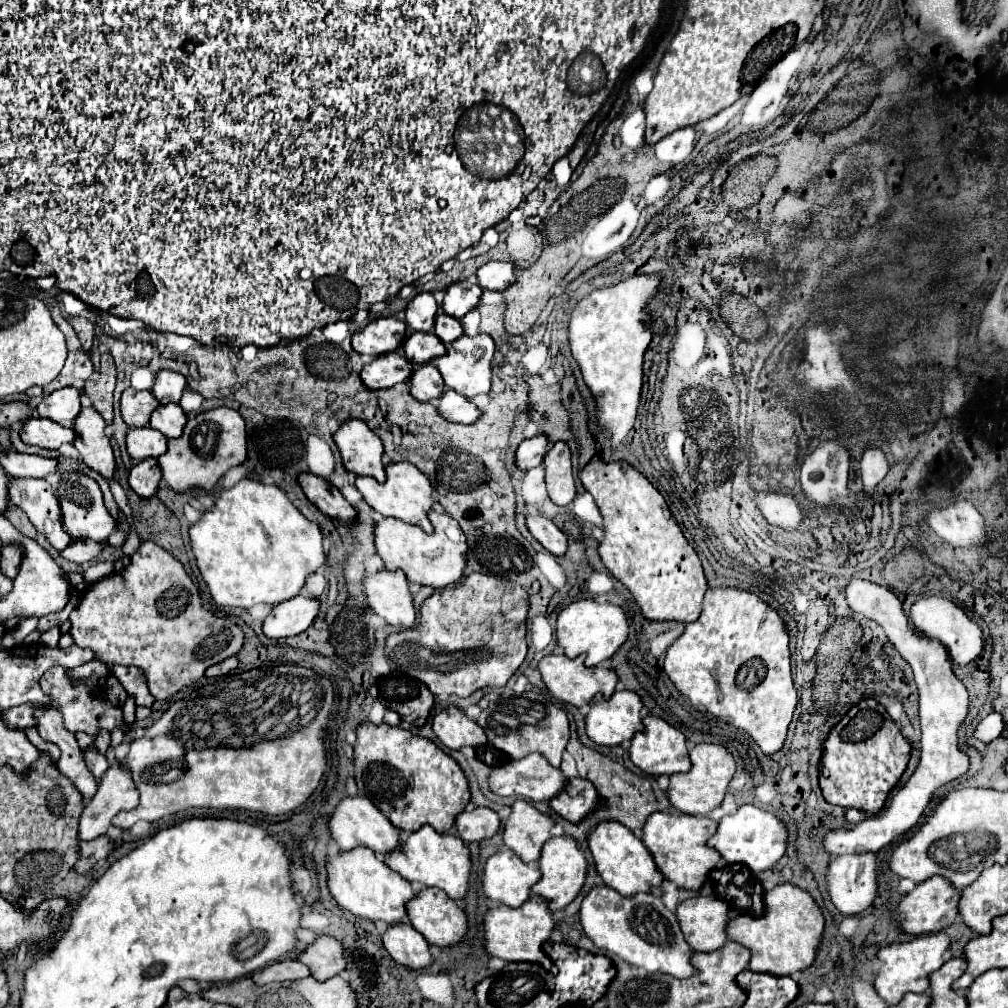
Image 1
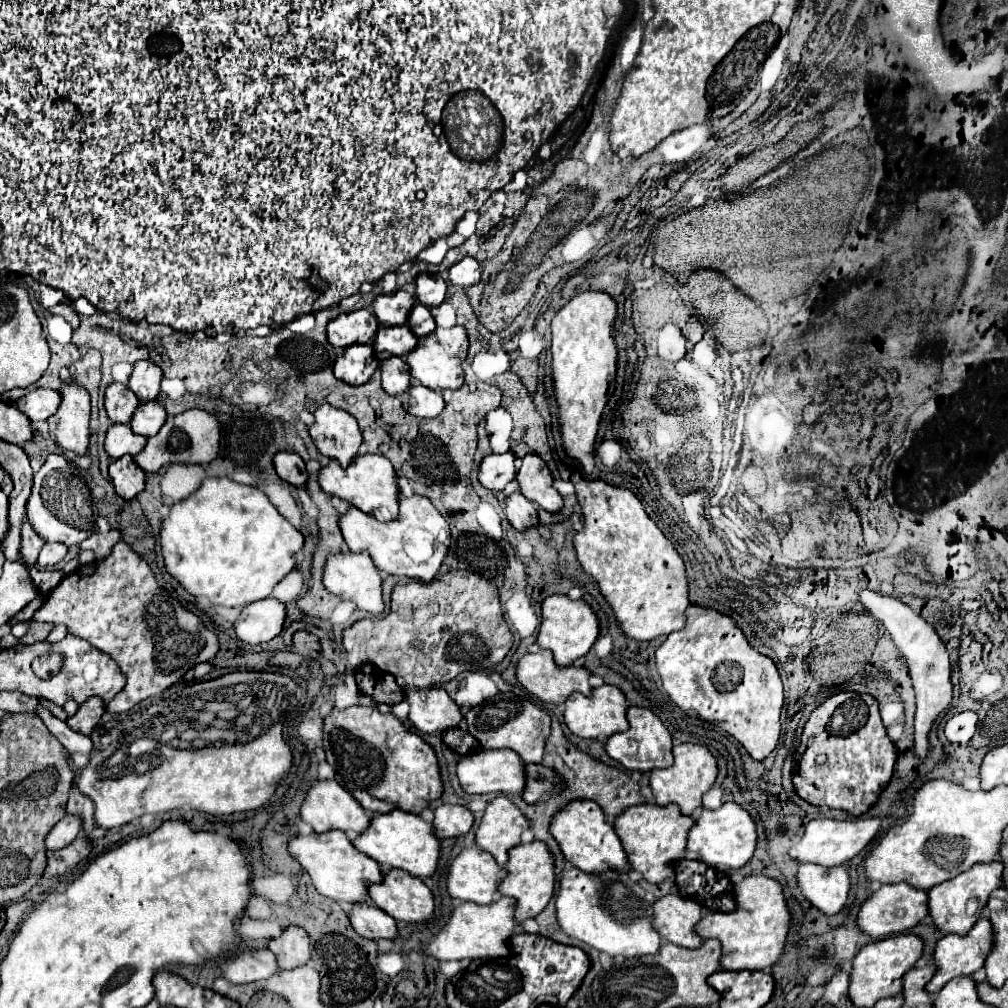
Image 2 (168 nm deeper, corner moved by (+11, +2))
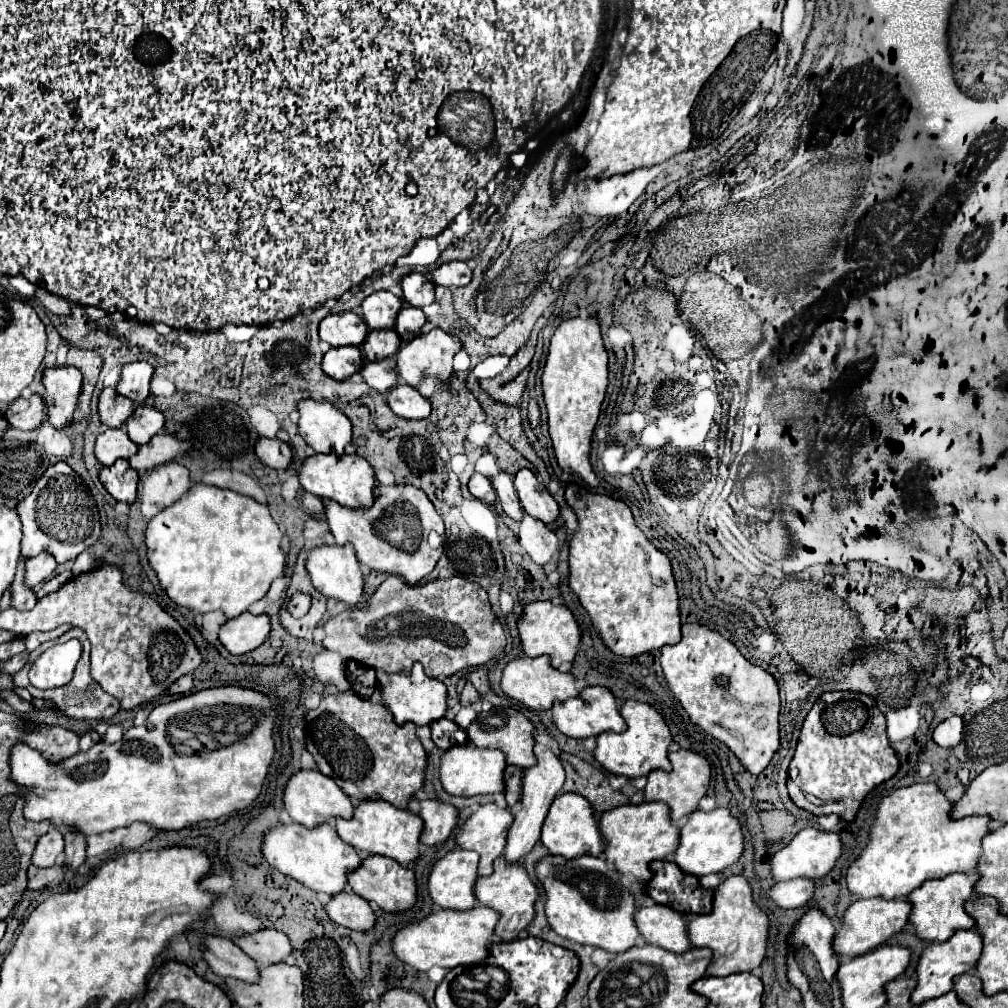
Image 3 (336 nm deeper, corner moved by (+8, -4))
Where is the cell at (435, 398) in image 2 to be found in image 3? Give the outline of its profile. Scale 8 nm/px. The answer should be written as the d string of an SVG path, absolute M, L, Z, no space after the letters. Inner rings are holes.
M394 385L386 393L386 403L396 415L406 419L426 419L426 415L432 411L430 401L408 385Z

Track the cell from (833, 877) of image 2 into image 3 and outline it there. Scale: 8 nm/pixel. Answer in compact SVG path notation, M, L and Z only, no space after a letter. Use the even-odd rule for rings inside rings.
M792 879L774 883L766 897L780 909L794 909L804 907L814 895L814 883L810 879Z

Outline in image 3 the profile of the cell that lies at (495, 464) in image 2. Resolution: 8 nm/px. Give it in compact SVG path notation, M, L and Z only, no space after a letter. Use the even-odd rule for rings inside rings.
M476 473L476 475L470 477L470 481L468 481L468 491L470 491L476 499L480 499L480 501L484 501L484 503L488 503L488 505L492 505L492 503L496 501L496 493L492 491L492 483L488 483L488 477L484 477L484 475L480 475L480 473Z

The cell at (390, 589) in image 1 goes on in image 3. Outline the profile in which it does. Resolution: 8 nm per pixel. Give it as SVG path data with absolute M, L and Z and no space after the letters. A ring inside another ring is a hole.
M350 543L314 547L306 557L306 571L310 575L314 589L320 591L324 597L332 597L332 599L342 601L342 603L352 605L352 607L362 603L362 573L358 567L354 547Z

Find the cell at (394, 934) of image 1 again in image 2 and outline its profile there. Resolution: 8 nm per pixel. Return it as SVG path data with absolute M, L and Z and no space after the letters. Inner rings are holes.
M353 905L353 911L349 913L353 929L365 937L365 939L397 939L397 925L391 915L381 911L379 907L373 905Z

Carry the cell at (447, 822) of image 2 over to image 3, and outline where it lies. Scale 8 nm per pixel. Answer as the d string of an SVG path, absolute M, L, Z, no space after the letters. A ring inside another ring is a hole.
M438 799L420 801L418 815L424 819L424 829L420 833L420 843L424 843L424 845L444 843L458 823L456 807L442 803Z

